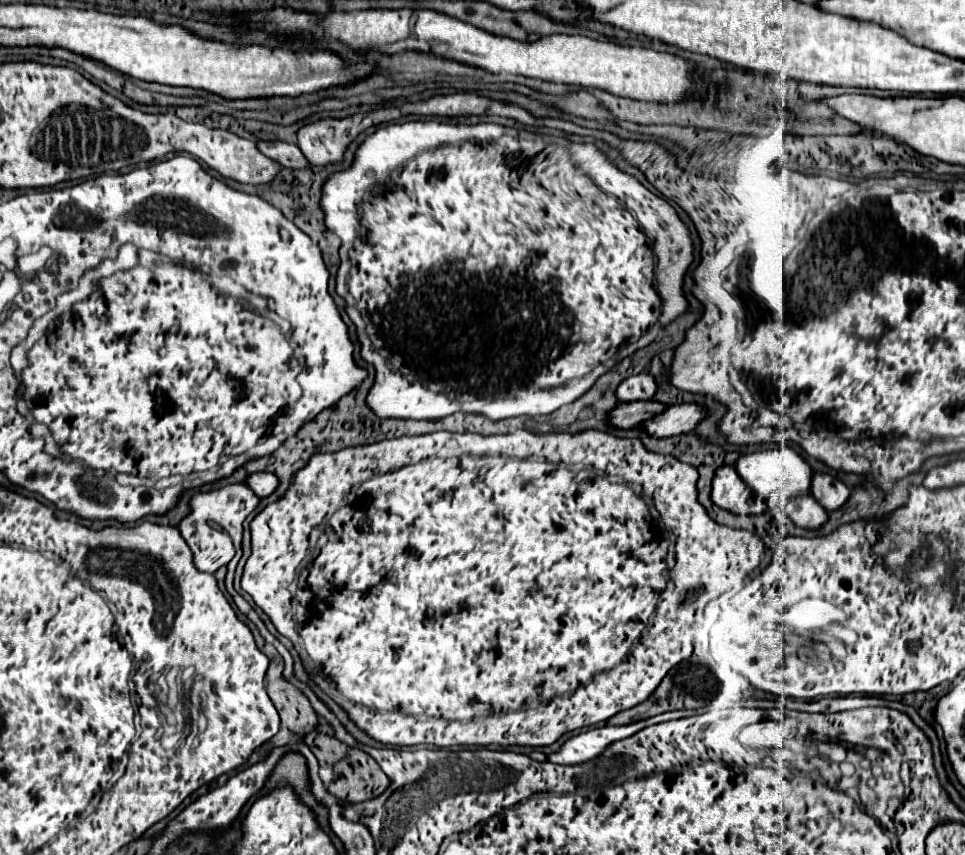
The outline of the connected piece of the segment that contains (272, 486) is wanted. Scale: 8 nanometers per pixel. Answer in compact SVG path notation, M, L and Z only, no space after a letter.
M253 473L247 477L247 487L251 487L257 497L269 497L279 487L279 477L273 473Z

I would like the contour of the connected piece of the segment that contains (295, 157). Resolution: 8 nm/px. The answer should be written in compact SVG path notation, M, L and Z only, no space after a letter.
M259 141L257 147L261 149L261 153L265 153L267 157L279 161L287 169L303 169L303 167L311 165L305 159L305 155L301 153L301 149L297 145L293 145L293 143L285 143L285 141Z

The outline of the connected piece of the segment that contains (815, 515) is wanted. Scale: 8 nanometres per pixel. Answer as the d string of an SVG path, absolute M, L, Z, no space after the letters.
M797 497L791 499L785 507L787 515L797 527L803 529L819 529L821 525L827 523L827 513L825 509L815 501L815 497Z

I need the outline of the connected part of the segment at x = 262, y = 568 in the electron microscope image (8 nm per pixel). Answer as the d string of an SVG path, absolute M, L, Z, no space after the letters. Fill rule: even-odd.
M521 429L521 431L515 431L515 433L509 433L509 435L493 435L493 437L481 437L481 435L473 435L473 433L447 433L447 431L439 431L439 433L429 433L429 435L421 435L421 437L399 437L399 439L385 439L385 441L381 441L381 443L373 443L373 445L359 445L359 447L347 447L347 449L341 449L341 451L337 451L337 453L319 453L319 455L315 455L315 457L313 457L313 459L311 459L311 461L309 461L309 465L307 465L307 467L305 467L305 469L303 469L303 471L297 471L297 473L295 473L295 477L293 477L293 485L291 485L291 489L289 489L289 491L287 491L287 495L285 495L285 497L283 497L283 499L279 499L279 501L277 501L277 503L271 503L271 505L267 505L267 507L265 507L265 509L263 509L263 511L261 511L261 513L259 513L259 515L257 515L257 517L255 517L255 521L251 521L251 545L253 545L253 553L251 553L251 557L249 557L249 561L247 561L247 565L245 565L245 571L243 571L243 579L241 579L241 587L243 587L243 589L245 589L245 591L247 591L247 593L249 593L249 595L251 595L251 597L253 597L253 601L255 601L255 603L257 603L257 605L259 605L259 607L263 607L263 609L265 609L265 613L267 613L267 615L269 615L269 617L271 617L271 621L273 621L273 625L275 625L275 627L277 627L277 629L279 629L279 631L281 631L281 635L287 635L287 637L289 637L289 639L291 639L291 641L293 641L293 645L295 645L295 647L297 647L297 651L299 651L299 653L301 653L301 657L303 657L303 663L305 663L305 667L307 667L307 669L309 669L309 671L307 671L307 673L309 673L309 675L311 675L311 679L313 679L313 681L315 681L315 683L317 683L317 685L319 685L319 687L321 687L321 689L323 689L323 691L329 691L329 695L339 695L339 697L331 697L331 699L333 699L333 701L337 701L337 703L339 703L339 705L341 705L341 707L343 707L343 709L345 709L345 711L347 711L347 713L349 713L349 717L351 717L351 719L353 719L353 721L355 721L355 723L357 723L357 725L359 725L359 727L361 727L361 729L365 729L365 731L367 731L367 733L369 733L369 735L371 735L371 737L373 737L373 739L377 739L377 741L381 741L381 743L385 743L385 745L421 745L421 743L429 743L429 745L437 745L437 747L451 747L451 745L501 745L501 747L511 747L511 745L529 745L529 747L545 747L545 745L553 745L553 743L555 743L555 741L557 741L557 739L559 739L559 737L561 737L561 735L565 735L565 733L569 733L569 731L575 731L575 729L581 729L581 727L587 727L587 725L595 725L595 723L601 723L601 721L607 721L607 719L609 719L609 717L613 717L613 715L615 715L615 713L619 713L619 711L623 711L623 709L631 709L631 707L635 707L635 705L639 705L639 703L641 703L641 701L645 701L645 699L647 699L647 697L649 697L649 695L651 695L651 693L653 693L653 691L655 691L655 689L657 689L657 685L659 685L659 683L661 683L661 679L663 679L663 677L665 677L665 673L667 673L667 671L669 671L669 669L671 669L671 667L675 667L675 665L677 665L677 663L681 663L681 661L685 661L685 659L689 659L689 657L691 657L691 653L693 653L693 639L695 639L695 631L697 631L697 627L699 627L699 623L701 623L701 621L703 621L703 607L705 607L705 605L707 605L707 603L709 603L709 601L711 601L711 599L715 599L715 597L719 597L719 595L721 595L721 593L725 593L725 591L727 591L727 589L731 589L731 587L733 587L733 585L735 585L735 581L737 581L737 579L741 579L741 581L743 581L743 579L745 579L745 577L747 577L747 575L749 575L749 573L751 573L751 571L753 571L753 569L755 569L755 567L757 567L757 565L759 565L759 561L761 561L761 557L763 557L763 553L761 553L761 549L765 549L765 547L763 547L763 541L761 541L761 539L759 539L759 537L757 537L757 535L753 535L753 533L749 533L749 531L743 531L743 529L731 529L731 527L725 527L725 525L717 525L717 523L715 523L715 521L713 521L713 519L711 519L711 517L709 517L709 515L707 515L707 511L705 511L705 507L701 507L701 505L699 505L699 501L697 501L697 487L695 487L695 483L697 483L697 469L695 469L695 467L693 467L693 465L689 465L689 463L681 463L681 461L677 461L677 459L675 459L675 457L671 457L671 455L659 455L659 453L651 453L651 451L647 451L647 449L645 449L645 447L643 447L643 445L641 445L641 441L639 441L639 439L619 439L619 437L615 437L615 435L611 435L611 433L601 433L601 431L593 431L593 429L589 429L589 431L583 431L583 433L579 433L579 435L569 435L569 433L559 433L559 435L535 435L535 433L529 433L529 431L525 431L525 429ZM629 483L635 483L635 485L641 485L641 495L639 495L639 493L635 493L635 491L633 491L633 489L631 489L631 487L629 487ZM643 497L653 497L653 509L657 509L657 519L653 519L653 517L651 517L651 511L649 511L649 505L647 505L647 503L645 503L645 499L643 499ZM329 513L333 513L333 515L331 515L331 519L329 519L329 521L327 521L327 525L325 525L325 529L323 529L323 535L321 535L321 543L319 543L319 547L321 547L321 551L319 551L319 555L317 555L317 557L315 557L315 559L311 559L311 561L309 561L309 551L311 551L311 547L309 547L309 537L311 537L311 531L313 531L313 529L315 529L315 527L319 527L319 525L321 525L321 521L325 521L325 517L329 517ZM669 531L671 531L671 533L673 533L673 535L675 535L675 537L677 537L677 545L675 545L675 567L673 567L673 569L671 569L671 571L669 571L669 573L673 573L673 577L669 577L669 585L667 585L667 587L665 587L665 571L667 571L667 567L665 567L665 555L667 555L667 547L669 547L669 535L671 535L671 533L669 533ZM305 561L309 561L309 563L307 563L307 595L295 595L295 617L293 617L293 595L291 595L291 591L289 591L289 585L291 585L291 583L293 583L293 577L297 577L297 565L305 565ZM655 605L657 605L657 613L655 613L655 615L653 615L653 621L651 621L651 625L649 625L649 629L647 629L647 635L643 635L643 637L641 637L641 633L643 633L643 629L645 629L645 627L647 627L647 621L649 621L649 615L651 615L651 613L653 613L653 611L655 611ZM507 615L509 615L509 621L507 621L507 623L505 623L505 621L503 621L503 617L507 617Z

